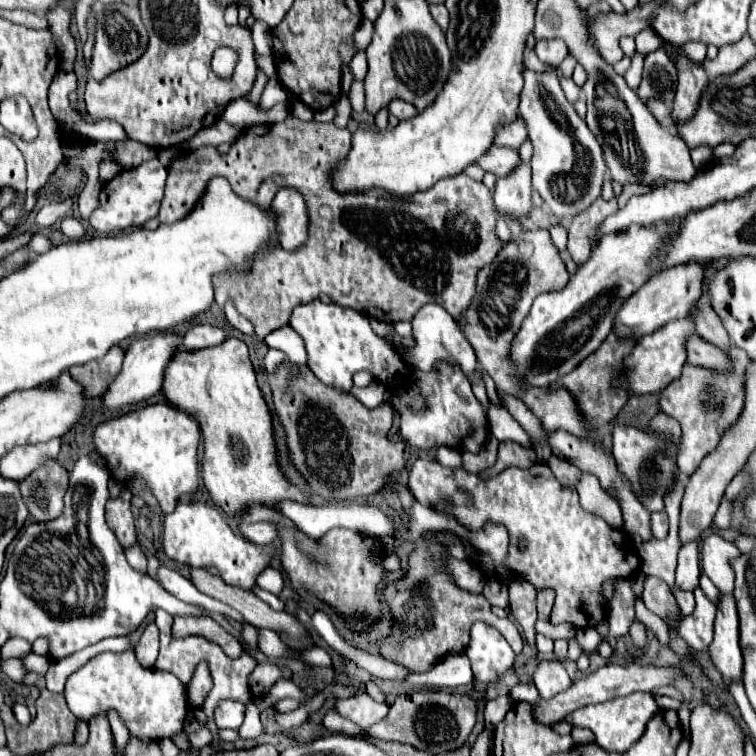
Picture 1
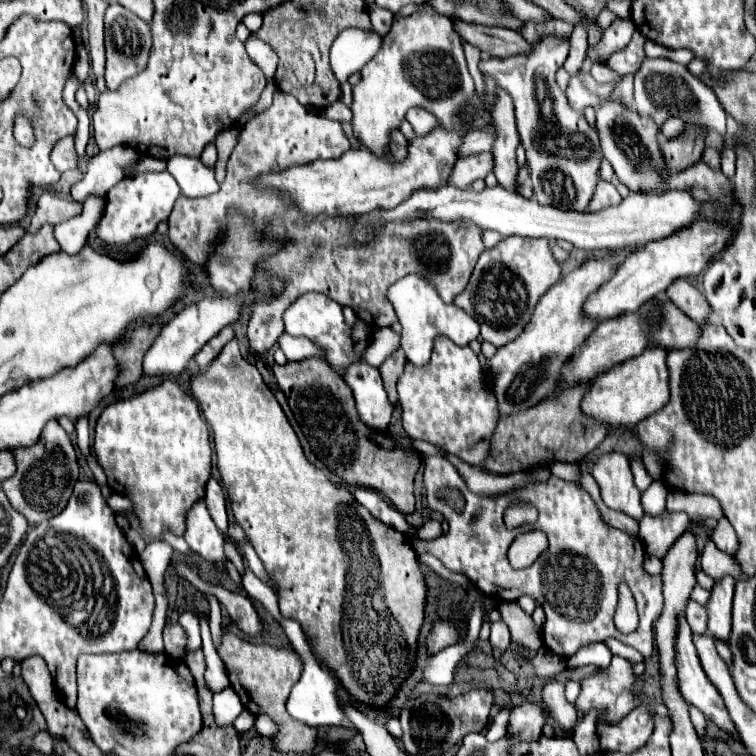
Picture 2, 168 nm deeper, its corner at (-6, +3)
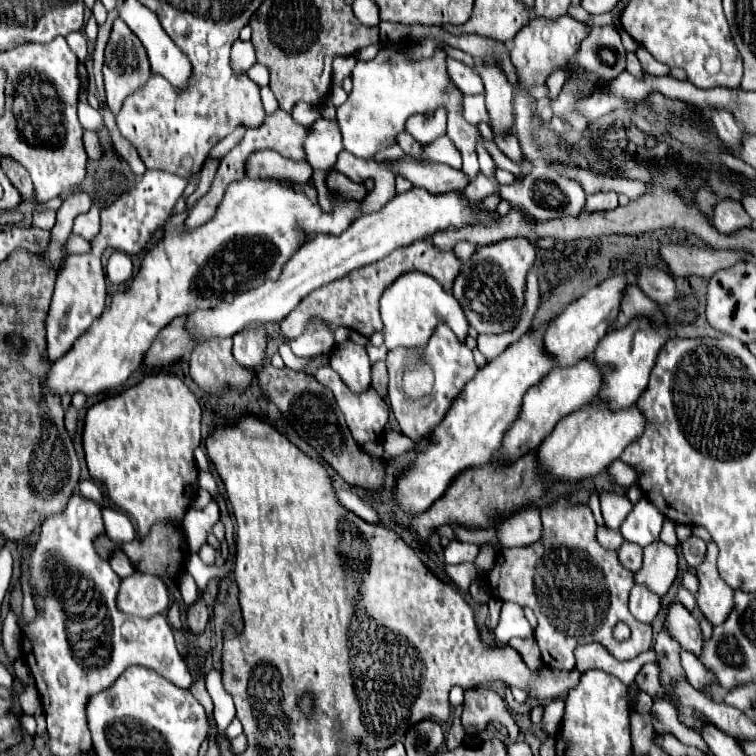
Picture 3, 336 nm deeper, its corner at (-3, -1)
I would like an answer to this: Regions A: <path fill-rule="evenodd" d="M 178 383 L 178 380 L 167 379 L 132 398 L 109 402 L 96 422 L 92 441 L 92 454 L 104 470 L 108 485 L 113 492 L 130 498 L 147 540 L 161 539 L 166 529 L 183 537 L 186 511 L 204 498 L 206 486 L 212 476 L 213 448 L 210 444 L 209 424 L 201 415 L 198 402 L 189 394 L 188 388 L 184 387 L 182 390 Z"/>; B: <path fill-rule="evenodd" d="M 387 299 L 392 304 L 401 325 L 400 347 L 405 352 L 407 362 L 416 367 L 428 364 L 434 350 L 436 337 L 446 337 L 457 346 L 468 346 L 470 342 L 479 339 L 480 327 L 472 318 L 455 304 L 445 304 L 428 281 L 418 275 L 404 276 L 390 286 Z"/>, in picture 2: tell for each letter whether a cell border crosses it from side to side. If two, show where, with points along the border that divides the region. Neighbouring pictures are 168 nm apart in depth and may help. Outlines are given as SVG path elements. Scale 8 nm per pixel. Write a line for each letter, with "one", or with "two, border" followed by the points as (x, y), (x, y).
A: one
B: one

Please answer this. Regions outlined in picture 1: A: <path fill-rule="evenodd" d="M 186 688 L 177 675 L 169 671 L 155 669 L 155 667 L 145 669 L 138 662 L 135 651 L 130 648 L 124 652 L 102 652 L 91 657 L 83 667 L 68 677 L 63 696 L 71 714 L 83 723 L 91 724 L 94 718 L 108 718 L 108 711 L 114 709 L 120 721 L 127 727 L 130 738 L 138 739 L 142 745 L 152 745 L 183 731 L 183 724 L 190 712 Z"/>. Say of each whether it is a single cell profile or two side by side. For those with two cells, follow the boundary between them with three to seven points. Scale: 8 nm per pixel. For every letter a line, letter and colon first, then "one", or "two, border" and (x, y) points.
A: one

